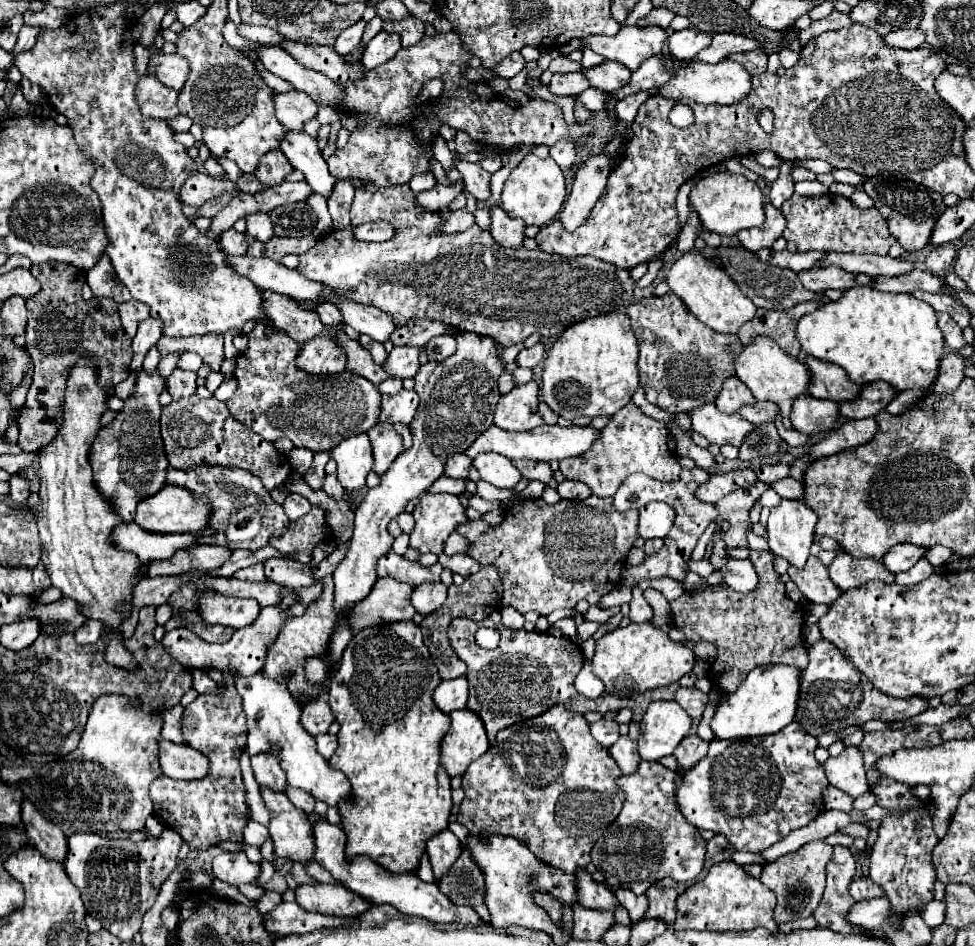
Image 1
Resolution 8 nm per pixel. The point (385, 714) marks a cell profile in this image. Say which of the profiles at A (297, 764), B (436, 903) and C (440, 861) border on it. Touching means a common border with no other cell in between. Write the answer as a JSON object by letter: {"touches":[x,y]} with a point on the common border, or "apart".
{"A":{"touches":[346,778]},"B":{"touches":[368,857]},"C":{"touches":[433,837]}}

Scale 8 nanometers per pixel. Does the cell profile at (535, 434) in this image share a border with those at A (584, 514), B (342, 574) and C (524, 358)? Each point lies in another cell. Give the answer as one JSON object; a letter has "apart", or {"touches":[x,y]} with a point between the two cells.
{"A":"apart","B":{"touches":[479,436]},"C":"apart"}

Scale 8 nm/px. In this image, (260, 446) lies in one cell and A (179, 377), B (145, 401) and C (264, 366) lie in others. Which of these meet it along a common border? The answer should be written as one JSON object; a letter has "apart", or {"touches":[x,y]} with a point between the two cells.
{"A":{"touches":[184,396]},"B":{"touches":[162,437]},"C":{"touches":[246,425]}}

